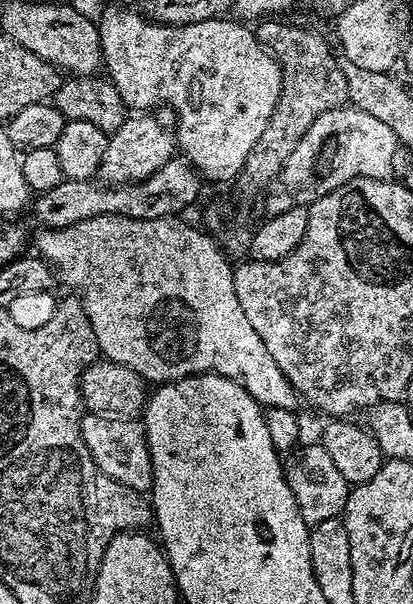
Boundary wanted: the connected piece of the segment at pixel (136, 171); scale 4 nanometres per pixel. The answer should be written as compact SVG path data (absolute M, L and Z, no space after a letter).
M131 114L126 120L121 122L121 126L117 126L115 132L110 133L105 146L105 158L99 167L98 179L104 185L114 186L116 184L136 184L145 178L149 178L153 174L157 174L157 170L161 170L161 166L165 166L165 162L169 162L176 155L177 141L174 131L170 127L167 128L161 121L155 117L155 114Z

